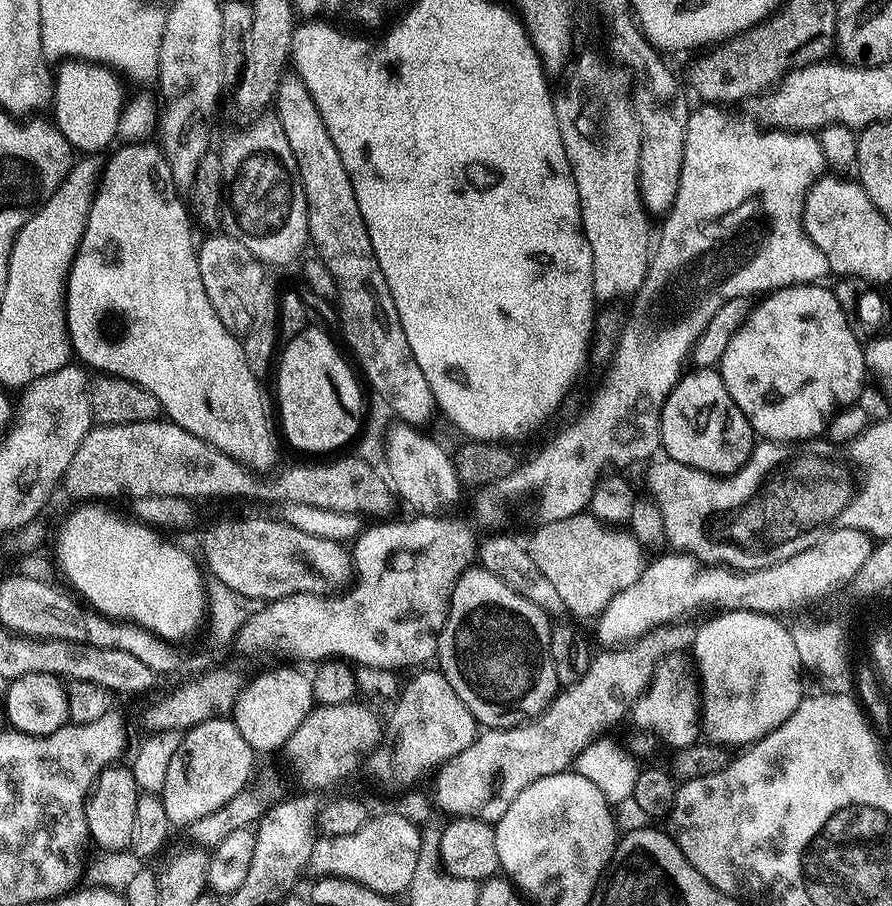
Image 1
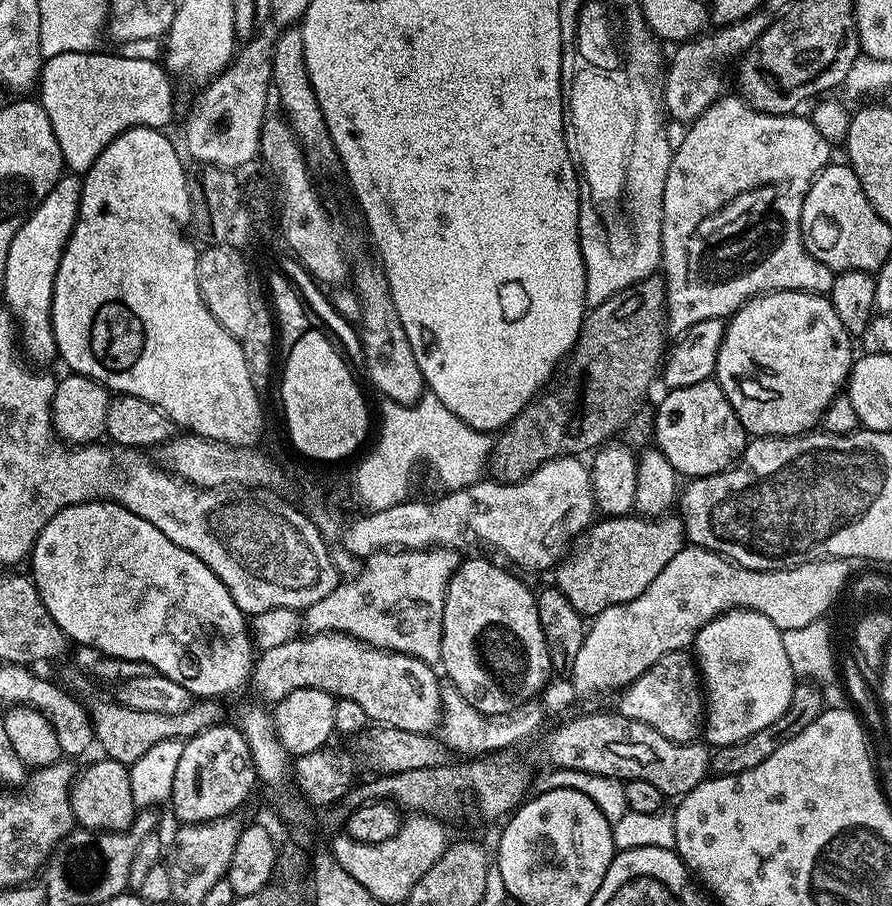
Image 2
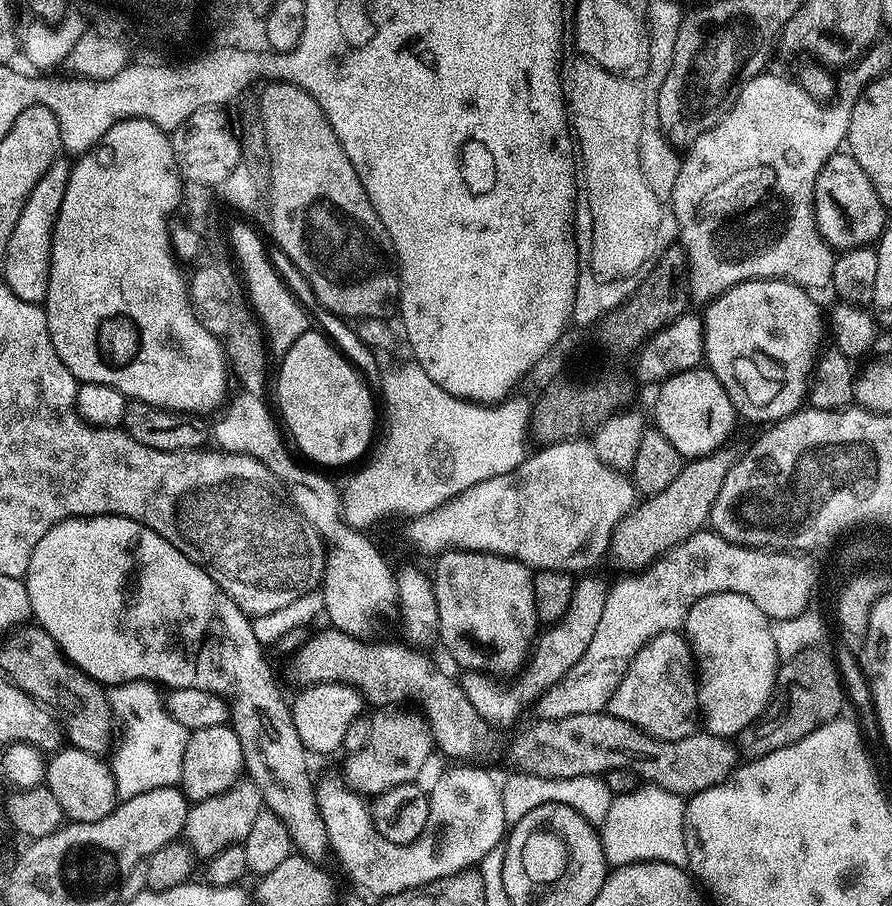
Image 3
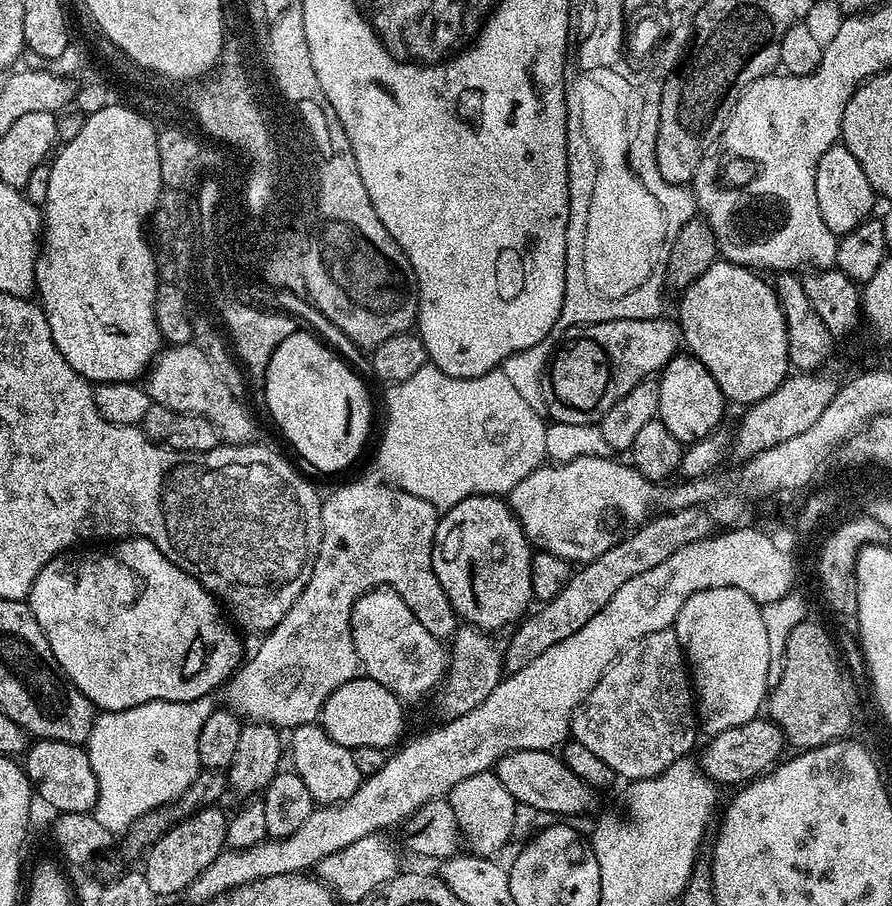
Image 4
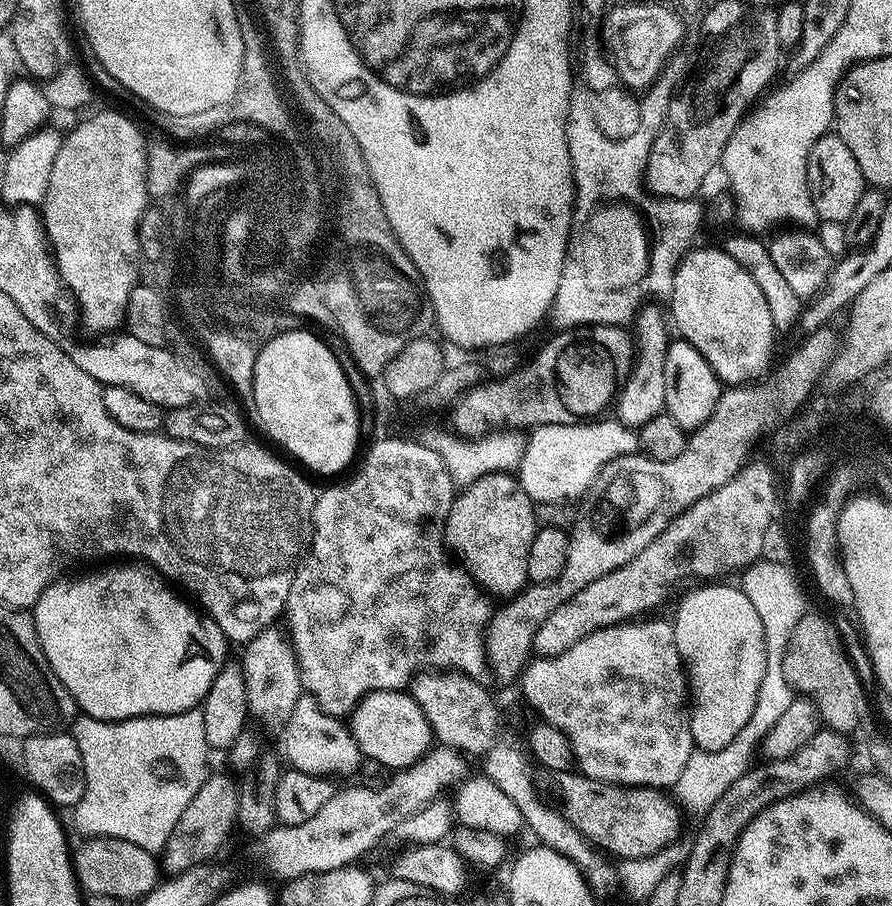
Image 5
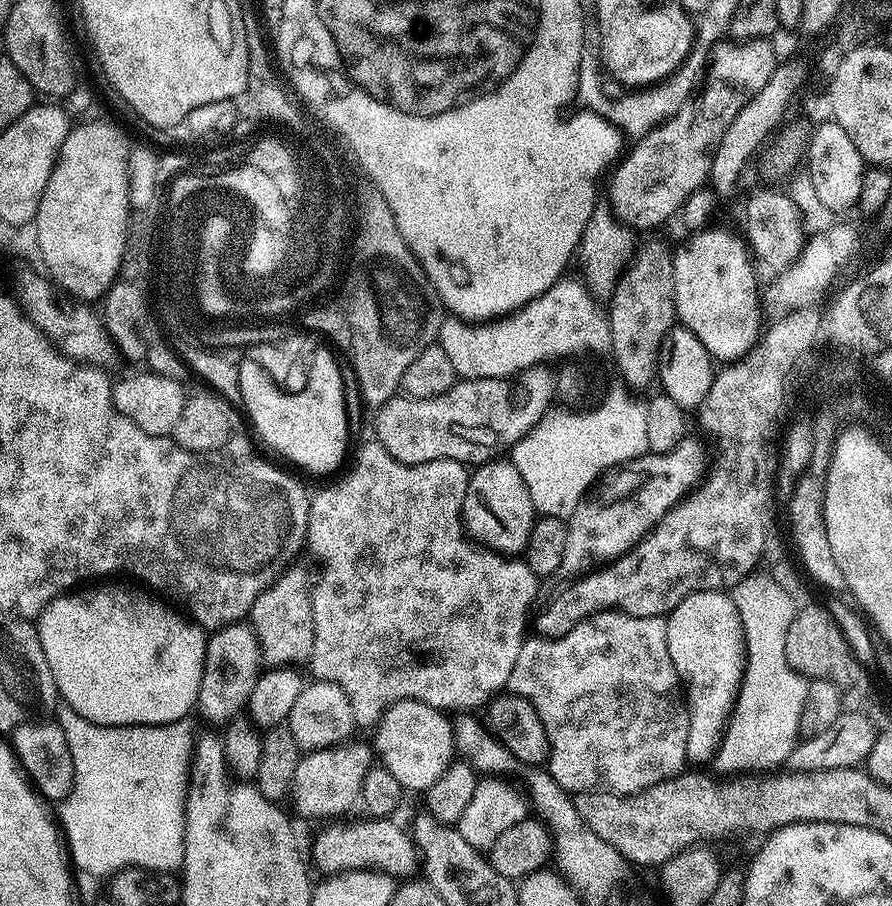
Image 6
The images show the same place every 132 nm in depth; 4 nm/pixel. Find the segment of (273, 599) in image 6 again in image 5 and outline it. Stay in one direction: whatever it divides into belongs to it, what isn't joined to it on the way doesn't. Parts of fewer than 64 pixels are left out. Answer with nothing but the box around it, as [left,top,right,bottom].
[242,626,302,734]

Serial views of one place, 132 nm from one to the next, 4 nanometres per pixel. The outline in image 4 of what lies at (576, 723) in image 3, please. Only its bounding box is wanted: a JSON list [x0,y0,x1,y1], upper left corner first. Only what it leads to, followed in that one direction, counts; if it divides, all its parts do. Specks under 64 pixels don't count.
[698,718,786,786]

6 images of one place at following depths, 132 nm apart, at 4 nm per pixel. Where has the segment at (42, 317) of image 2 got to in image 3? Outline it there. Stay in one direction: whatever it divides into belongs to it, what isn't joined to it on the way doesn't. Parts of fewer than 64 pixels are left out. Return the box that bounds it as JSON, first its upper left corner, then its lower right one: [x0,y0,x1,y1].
[2,154,72,303]

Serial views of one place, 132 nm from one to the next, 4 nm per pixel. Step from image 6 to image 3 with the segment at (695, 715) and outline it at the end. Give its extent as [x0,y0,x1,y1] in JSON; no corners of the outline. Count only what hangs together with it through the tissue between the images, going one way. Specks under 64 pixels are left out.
[682,592,778,738]

